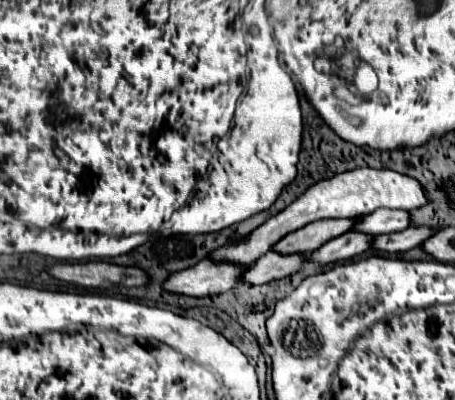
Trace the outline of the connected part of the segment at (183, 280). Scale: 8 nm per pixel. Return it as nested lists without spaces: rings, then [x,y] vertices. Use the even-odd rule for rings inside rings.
[[[206,258],[200,260],[196,266],[180,270],[170,274],[162,290],[178,296],[192,296],[192,298],[202,298],[202,296],[214,296],[228,292],[234,284],[238,284],[238,276],[244,272],[242,266],[224,262],[222,266],[214,262],[208,262]]]

